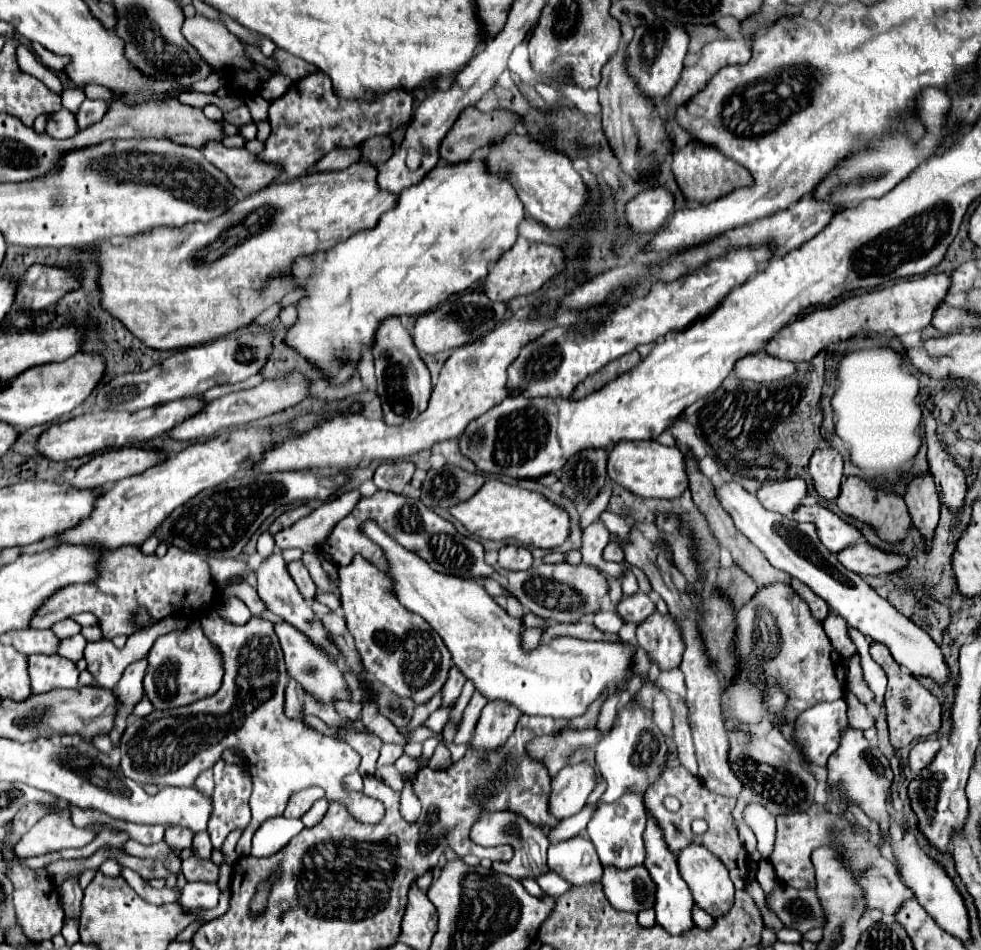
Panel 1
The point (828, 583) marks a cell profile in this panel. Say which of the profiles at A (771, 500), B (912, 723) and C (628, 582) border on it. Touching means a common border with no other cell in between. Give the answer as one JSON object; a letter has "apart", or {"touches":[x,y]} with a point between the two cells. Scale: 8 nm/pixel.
{"A":{"touches":[770,509]},"B":{"touches":[894,658]},"C":"apart"}

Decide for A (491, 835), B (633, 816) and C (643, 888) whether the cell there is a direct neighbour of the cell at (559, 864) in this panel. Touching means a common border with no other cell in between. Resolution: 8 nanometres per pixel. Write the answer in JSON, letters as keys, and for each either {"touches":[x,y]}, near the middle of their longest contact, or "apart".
{"A":{"touches":[546,858]},"B":{"touches":[594,850]},"C":{"touches":[602,873]}}

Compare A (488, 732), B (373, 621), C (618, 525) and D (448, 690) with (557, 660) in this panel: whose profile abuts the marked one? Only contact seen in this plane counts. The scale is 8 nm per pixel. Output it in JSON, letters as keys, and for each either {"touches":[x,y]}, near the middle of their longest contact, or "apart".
{"A":{"touches":[507,703]},"B":{"touches":[422,618]},"C":"apart","D":{"touches":[460,671]}}

